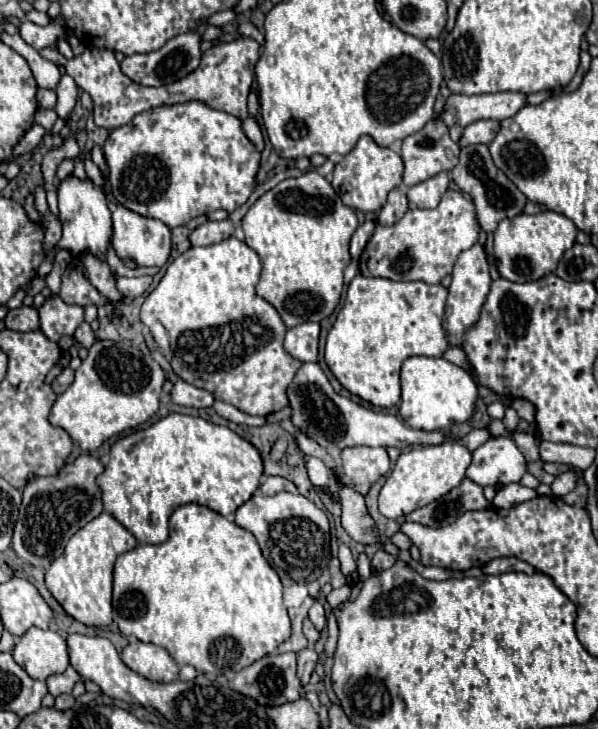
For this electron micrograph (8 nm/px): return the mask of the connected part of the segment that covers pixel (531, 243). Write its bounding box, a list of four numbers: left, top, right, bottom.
[495,212,577,282]

